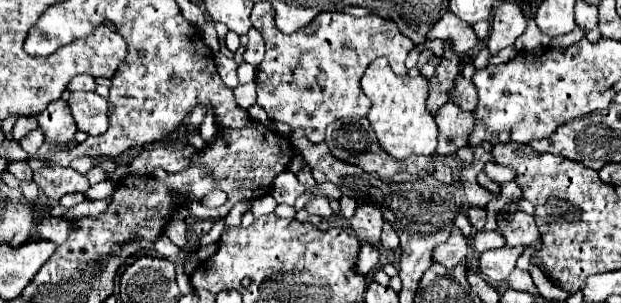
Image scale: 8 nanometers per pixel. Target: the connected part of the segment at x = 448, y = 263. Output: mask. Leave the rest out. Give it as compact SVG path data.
M453 225L453 231L451 231L451 237L437 245L435 251L433 251L433 263L441 263L445 269L453 269L457 267L463 257L467 255L467 239L465 235Z

